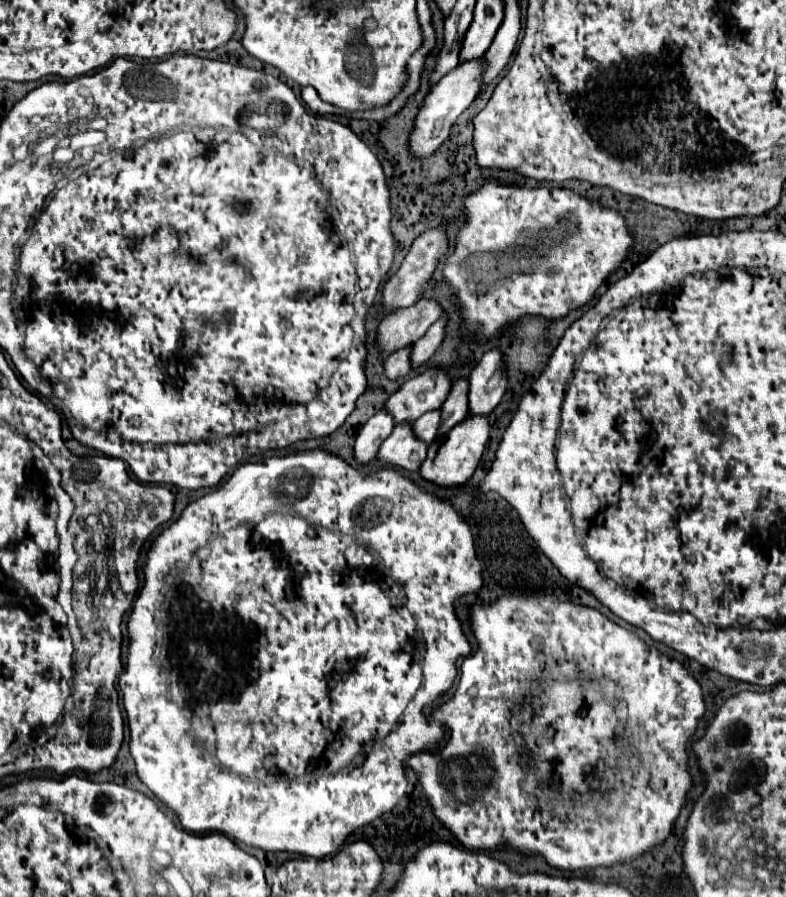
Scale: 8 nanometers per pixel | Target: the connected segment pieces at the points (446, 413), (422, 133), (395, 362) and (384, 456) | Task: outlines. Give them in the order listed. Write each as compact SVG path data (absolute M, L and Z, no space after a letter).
M460 377L454 381L452 391L442 405L442 425L440 425L438 437L448 433L448 429L452 429L468 415L468 389L470 389L468 377Z
M476 57L472 61L462 61L456 65L456 69L452 69L450 73L446 73L436 87L432 89L432 93L426 97L424 107L420 109L420 113L416 115L416 123L414 123L414 131L410 133L410 151L414 157L426 157L432 155L448 137L450 127L454 125L454 121L460 117L462 111L466 111L470 107L470 103L478 97L480 93L480 85L482 85L482 75L488 67L486 57Z
M406 345L398 351L394 351L392 355L386 357L386 377L388 379L398 379L398 377L406 377L412 373L412 345Z
M402 421L394 427L392 435L382 443L378 457L386 463L400 465L408 471L420 469L426 459L426 443L414 435L414 423Z

